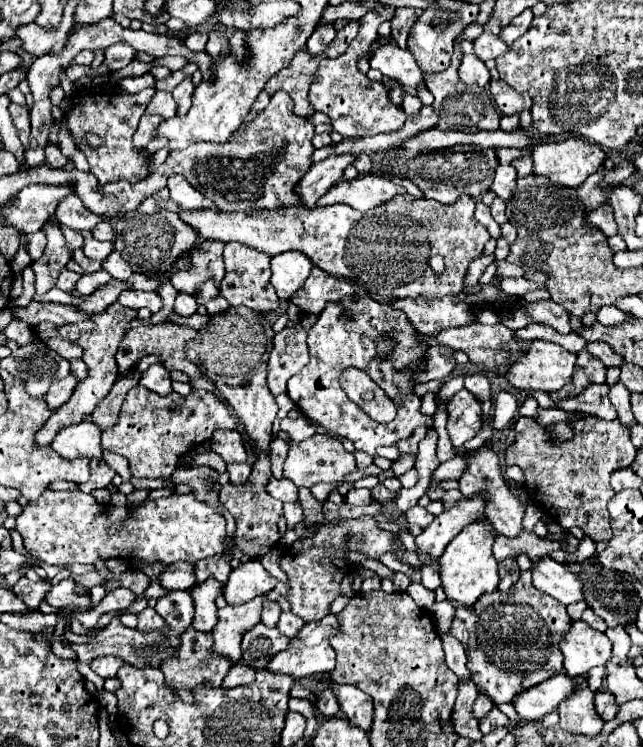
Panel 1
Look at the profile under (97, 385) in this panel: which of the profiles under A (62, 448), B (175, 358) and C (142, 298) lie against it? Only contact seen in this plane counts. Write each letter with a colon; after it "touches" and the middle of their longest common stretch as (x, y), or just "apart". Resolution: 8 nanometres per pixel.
A: touches (64, 430)
B: touches (117, 352)
C: touches (126, 306)

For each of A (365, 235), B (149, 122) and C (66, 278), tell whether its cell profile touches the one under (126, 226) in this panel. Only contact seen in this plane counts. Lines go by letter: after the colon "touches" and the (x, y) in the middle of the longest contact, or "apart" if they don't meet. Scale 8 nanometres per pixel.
A: touches (179, 215)
B: apart
C: apart

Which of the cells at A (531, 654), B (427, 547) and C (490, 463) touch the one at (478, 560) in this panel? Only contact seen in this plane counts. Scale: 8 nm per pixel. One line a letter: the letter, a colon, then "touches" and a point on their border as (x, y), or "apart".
A: touches (476, 600)
B: touches (455, 536)
C: touches (492, 524)

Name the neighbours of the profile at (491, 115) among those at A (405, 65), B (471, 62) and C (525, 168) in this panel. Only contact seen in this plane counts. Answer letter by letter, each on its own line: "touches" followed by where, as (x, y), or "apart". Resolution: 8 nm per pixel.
A: touches (425, 80)
B: touches (461, 78)
C: apart

